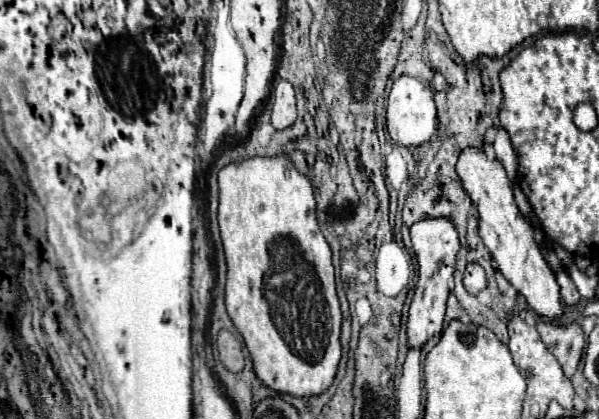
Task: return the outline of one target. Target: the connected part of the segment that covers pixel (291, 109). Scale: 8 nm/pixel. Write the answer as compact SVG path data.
M276 80L272 98L272 126L276 130L286 130L296 122L296 100L292 84Z

